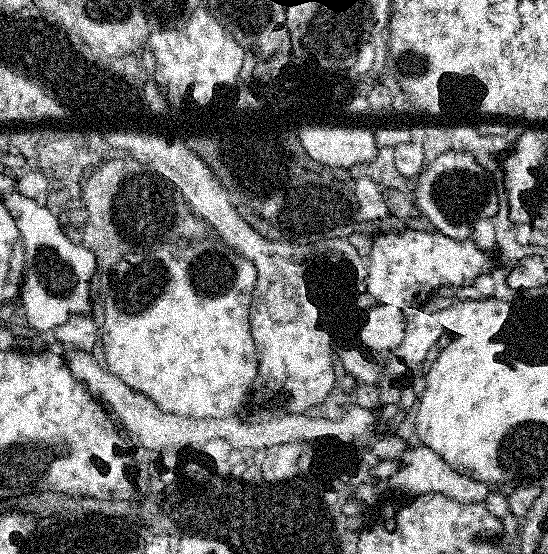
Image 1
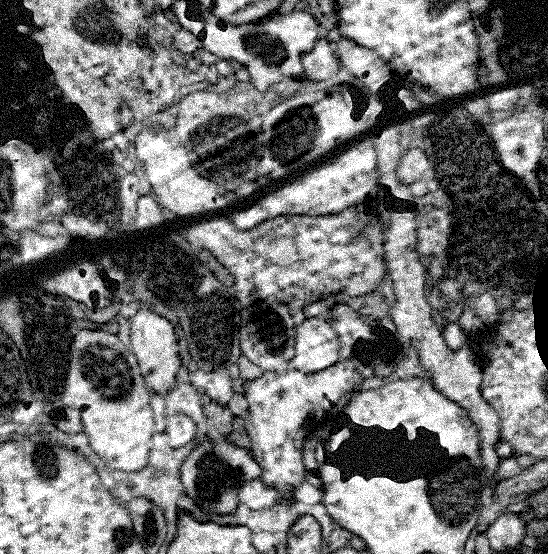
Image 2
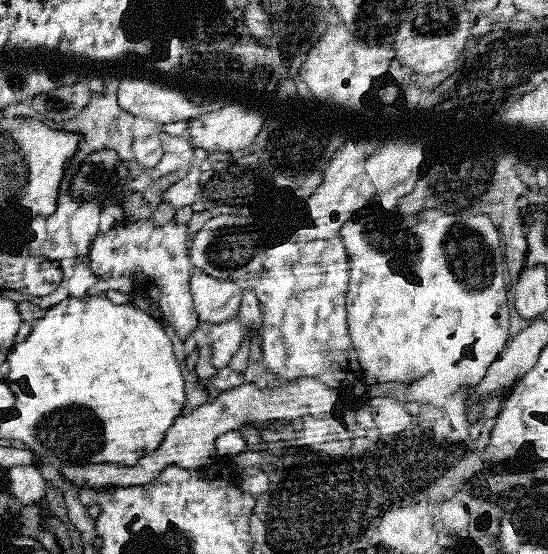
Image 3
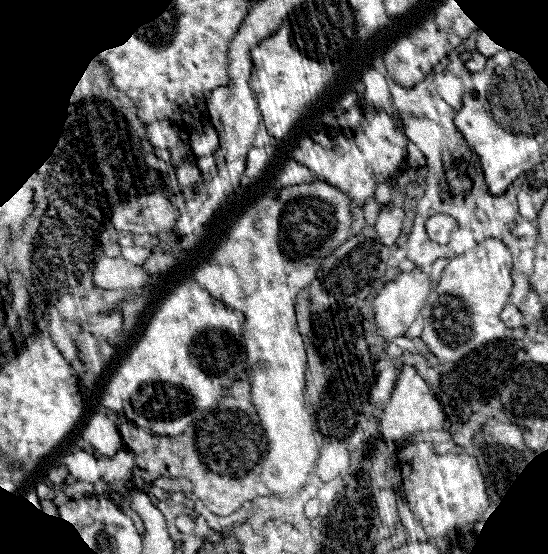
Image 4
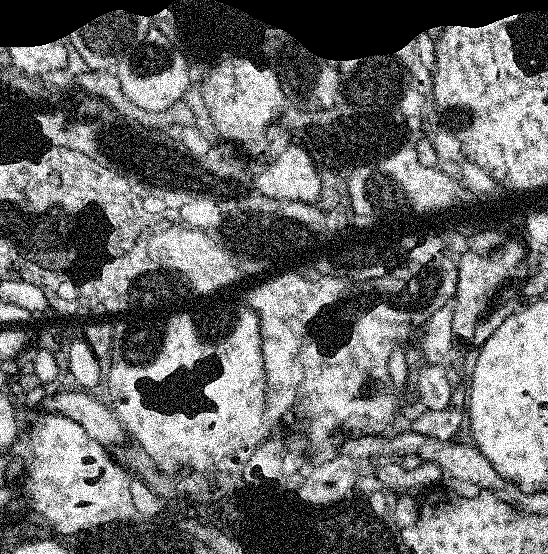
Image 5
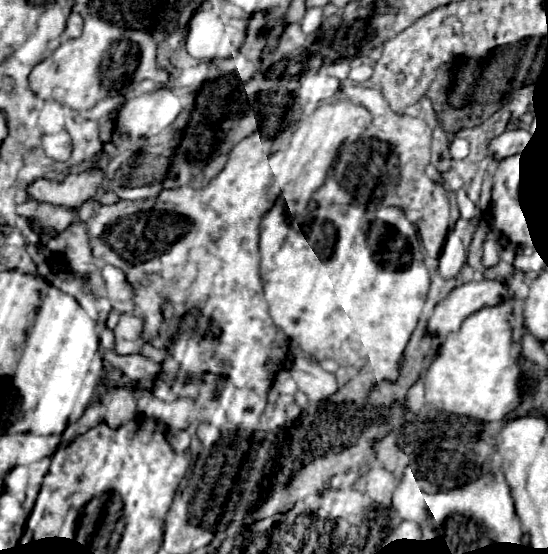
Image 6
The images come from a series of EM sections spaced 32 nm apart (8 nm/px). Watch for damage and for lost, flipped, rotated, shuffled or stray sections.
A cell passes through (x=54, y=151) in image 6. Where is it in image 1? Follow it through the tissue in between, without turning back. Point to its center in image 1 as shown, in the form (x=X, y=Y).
(x=409, y=160)

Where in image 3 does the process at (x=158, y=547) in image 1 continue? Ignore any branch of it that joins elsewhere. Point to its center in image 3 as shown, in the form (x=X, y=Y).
(x=453, y=518)

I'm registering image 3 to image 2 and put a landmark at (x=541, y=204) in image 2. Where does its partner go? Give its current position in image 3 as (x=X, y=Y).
(x=346, y=547)

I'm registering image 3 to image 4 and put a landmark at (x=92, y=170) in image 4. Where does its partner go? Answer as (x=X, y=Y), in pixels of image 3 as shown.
(x=327, y=502)

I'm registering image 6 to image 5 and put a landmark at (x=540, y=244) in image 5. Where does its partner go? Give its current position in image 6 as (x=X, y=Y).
(x=5, y=221)

